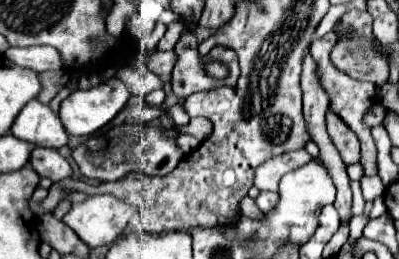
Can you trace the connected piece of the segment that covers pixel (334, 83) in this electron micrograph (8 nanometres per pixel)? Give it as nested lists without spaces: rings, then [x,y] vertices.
[[[327,32],[323,38],[317,38],[317,40],[311,44],[311,56],[315,58],[317,68],[319,68],[319,82],[323,84],[323,90],[325,90],[327,96],[329,96],[329,108],[331,108],[339,118],[343,118],[343,122],[345,122],[345,124],[357,134],[357,138],[361,140],[363,174],[365,174],[365,176],[373,176],[373,174],[377,174],[377,150],[375,150],[375,142],[373,142],[371,130],[367,130],[367,128],[361,124],[361,118],[363,118],[363,114],[371,108],[371,104],[375,104],[375,100],[377,100],[377,90],[375,90],[375,84],[353,80],[351,76],[339,72],[333,64],[329,64],[329,62],[331,62],[331,60],[329,60],[329,52],[331,52],[333,46],[335,46],[335,32]]]

